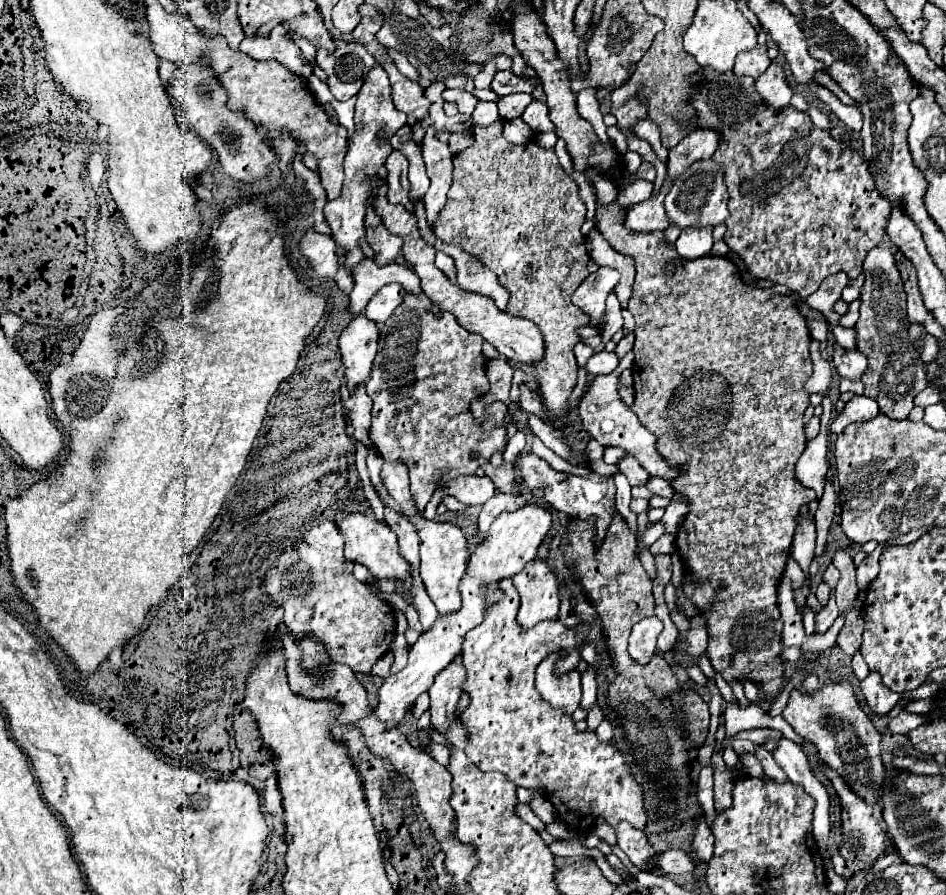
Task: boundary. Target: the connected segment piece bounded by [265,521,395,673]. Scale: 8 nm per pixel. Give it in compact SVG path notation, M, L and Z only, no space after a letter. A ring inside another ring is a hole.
M325 521L311 527L303 539L297 541L295 549L285 549L273 563L265 575L265 593L273 599L275 605L283 605L283 621L295 637L313 635L323 641L333 663L345 663L355 673L369 673L373 663L391 647L391 641L395 637L395 617L391 605L375 597L367 583L361 583L353 577L355 563L345 559L343 543L345 539L341 537L341 529L337 529L334 522Z

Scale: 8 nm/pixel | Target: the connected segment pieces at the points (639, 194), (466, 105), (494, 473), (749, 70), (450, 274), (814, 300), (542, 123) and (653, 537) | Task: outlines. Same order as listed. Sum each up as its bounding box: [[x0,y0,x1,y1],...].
[[617,179,653,207],[451,89,479,115],[479,461,519,495],[733,45,769,79],[435,253,457,283],[805,271,849,325],[521,101,555,133],[641,521,667,545]]

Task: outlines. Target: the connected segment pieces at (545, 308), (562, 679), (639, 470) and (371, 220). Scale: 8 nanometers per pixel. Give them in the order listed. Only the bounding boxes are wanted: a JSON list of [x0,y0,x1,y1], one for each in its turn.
[[435,119,589,431],[535,651,581,715],[615,455,649,485],[365,209,401,265]]

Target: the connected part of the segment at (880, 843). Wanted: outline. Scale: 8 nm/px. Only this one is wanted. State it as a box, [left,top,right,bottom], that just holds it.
[825,769,887,871]

